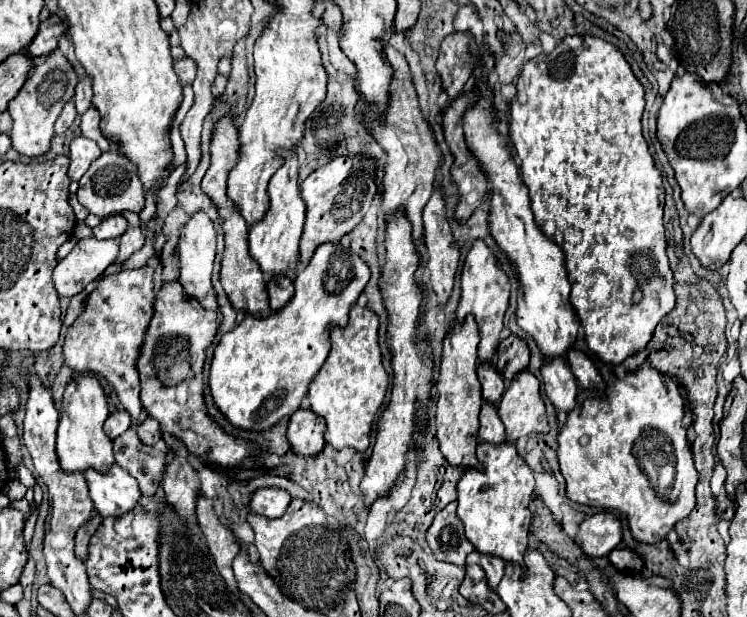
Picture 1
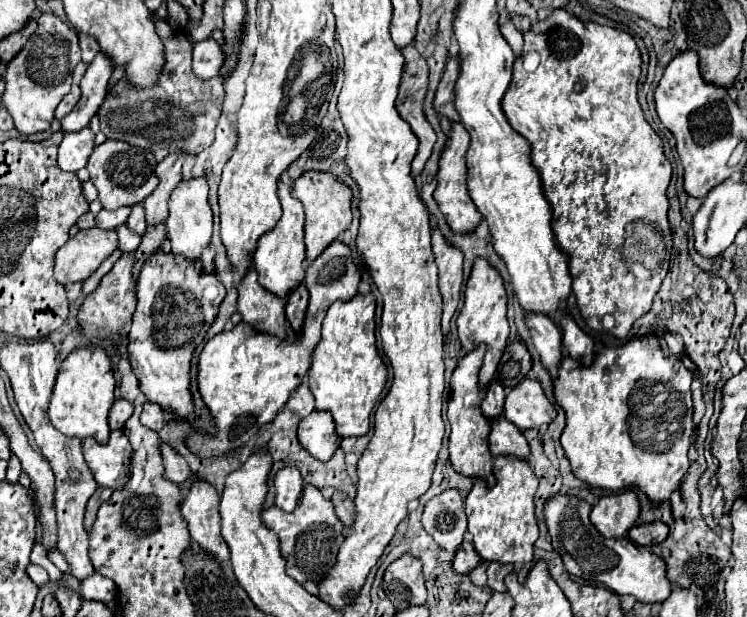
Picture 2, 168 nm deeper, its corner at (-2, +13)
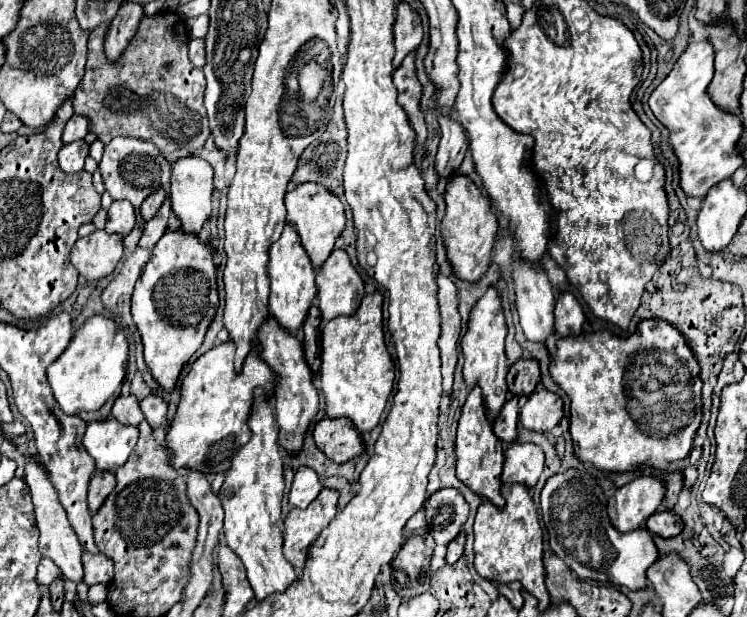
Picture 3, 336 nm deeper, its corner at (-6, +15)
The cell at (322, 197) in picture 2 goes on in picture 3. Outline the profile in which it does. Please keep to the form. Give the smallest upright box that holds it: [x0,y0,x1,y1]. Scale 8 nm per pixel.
[285,184,345,268]

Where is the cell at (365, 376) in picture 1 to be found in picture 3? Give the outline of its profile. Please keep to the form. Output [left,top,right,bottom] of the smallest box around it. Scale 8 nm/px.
[319,294,395,432]

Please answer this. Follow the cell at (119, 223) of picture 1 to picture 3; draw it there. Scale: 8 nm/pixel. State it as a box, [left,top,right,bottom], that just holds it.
[105,200,137,236]

